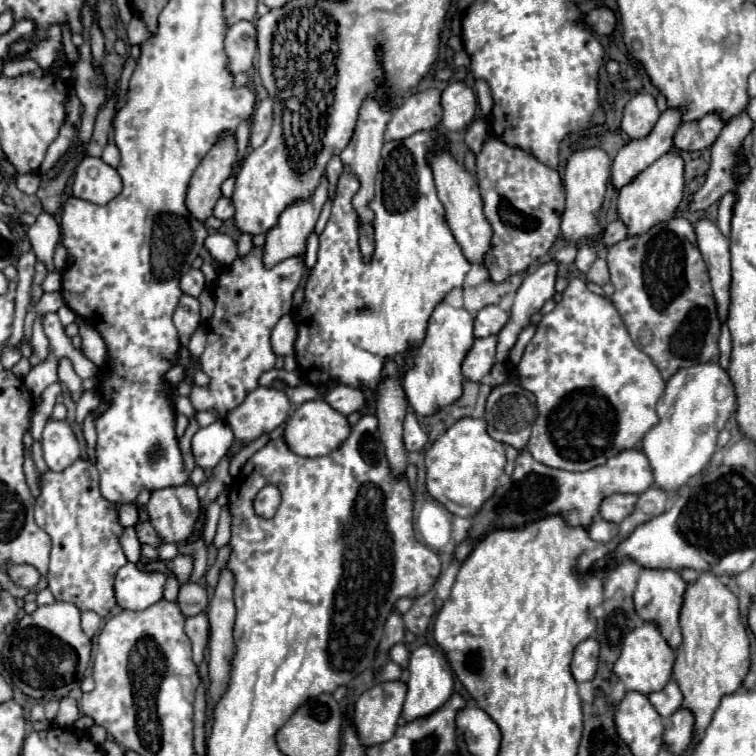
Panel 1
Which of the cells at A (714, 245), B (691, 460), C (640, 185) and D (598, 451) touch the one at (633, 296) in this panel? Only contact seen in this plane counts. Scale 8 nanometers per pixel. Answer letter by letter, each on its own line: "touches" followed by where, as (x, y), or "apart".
A: touches (708, 275)
B: touches (691, 366)
C: touches (650, 228)
D: touches (633, 340)

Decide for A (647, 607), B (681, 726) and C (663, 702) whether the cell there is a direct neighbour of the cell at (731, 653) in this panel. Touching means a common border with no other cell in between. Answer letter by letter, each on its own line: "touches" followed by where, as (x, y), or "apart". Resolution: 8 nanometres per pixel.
A: touches (679, 617)
B: touches (694, 720)
C: touches (679, 690)

